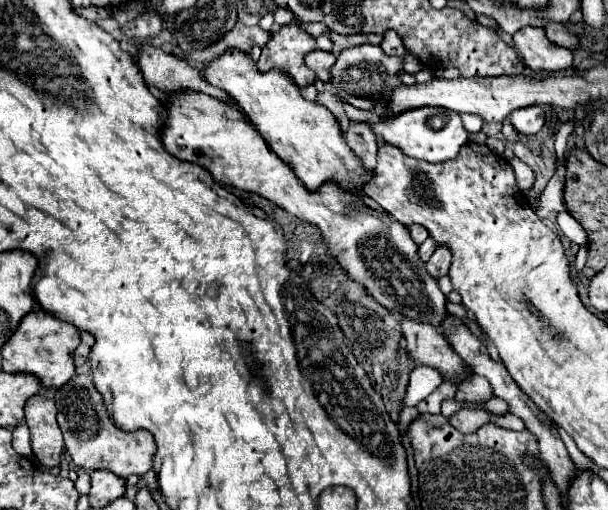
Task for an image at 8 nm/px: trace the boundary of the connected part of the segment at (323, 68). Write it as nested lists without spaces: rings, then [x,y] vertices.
[[[313,50],[311,54],[307,54],[307,66],[313,68],[317,72],[317,78],[323,82],[331,80],[331,66],[335,62],[335,54],[331,52],[323,52],[323,50]]]

